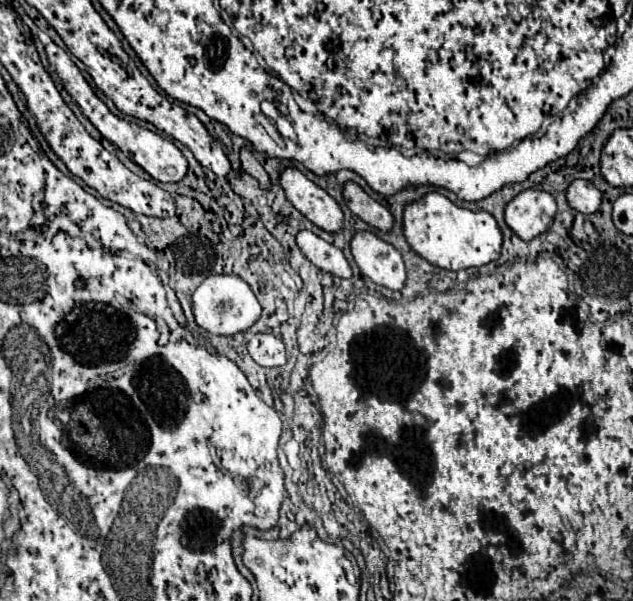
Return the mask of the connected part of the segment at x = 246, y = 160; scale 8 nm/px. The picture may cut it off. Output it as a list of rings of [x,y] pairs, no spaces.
[[[241,149],[241,167],[243,167],[245,173],[249,173],[253,179],[259,181],[259,187],[261,187],[261,189],[265,189],[265,191],[271,189],[271,179],[269,179],[269,175],[267,175],[267,171],[265,171],[265,169],[261,167],[261,163],[253,157],[253,153],[247,151],[247,149]]]

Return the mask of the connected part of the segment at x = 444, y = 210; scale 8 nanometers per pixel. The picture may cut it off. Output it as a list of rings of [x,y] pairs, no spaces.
[[[435,191],[427,193],[421,201],[405,207],[403,233],[415,253],[419,253],[429,263],[449,271],[481,267],[497,261],[503,243],[501,229],[497,227],[493,215],[489,215],[487,211],[469,211],[457,207],[451,199]]]

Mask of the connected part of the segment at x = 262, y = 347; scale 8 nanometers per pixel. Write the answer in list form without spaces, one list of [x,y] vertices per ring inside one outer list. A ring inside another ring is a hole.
[[[271,333],[249,335],[247,351],[251,359],[261,367],[281,367],[287,361],[283,341]]]

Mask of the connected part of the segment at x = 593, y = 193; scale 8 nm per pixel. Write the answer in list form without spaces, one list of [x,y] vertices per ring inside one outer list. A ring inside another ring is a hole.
[[[577,179],[567,189],[567,201],[569,201],[569,205],[575,211],[585,213],[585,215],[595,213],[599,209],[599,205],[601,205],[601,199],[603,199],[601,191],[591,181]]]

